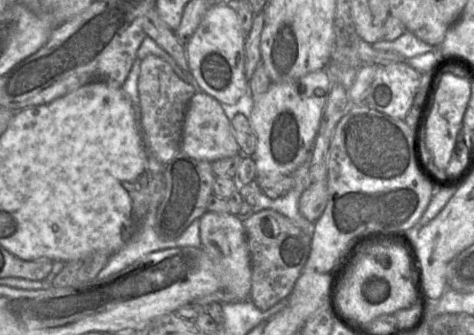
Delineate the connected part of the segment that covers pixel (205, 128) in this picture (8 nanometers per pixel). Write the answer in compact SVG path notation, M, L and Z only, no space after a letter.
M196 92L187 107L181 150L192 158L206 160L212 163L215 160L235 156L241 153L231 127L231 121L224 112L221 103L205 92Z

